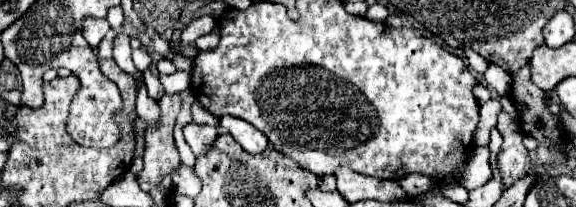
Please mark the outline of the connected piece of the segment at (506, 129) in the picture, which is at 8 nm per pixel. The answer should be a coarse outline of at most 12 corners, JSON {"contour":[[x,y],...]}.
{"contour":[[501,112],[503,146],[497,170],[503,186],[529,174],[531,160],[521,126]]}

